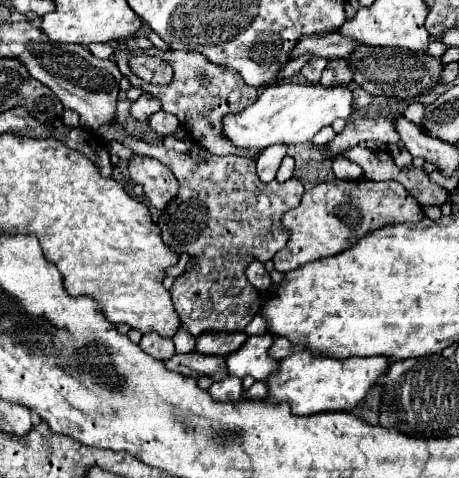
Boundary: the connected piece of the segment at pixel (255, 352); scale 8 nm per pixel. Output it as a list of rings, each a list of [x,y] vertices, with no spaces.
[[[270,332],[262,336],[250,336],[238,352],[232,352],[226,358],[230,374],[238,378],[252,376],[256,380],[268,380],[272,374],[276,374],[280,368],[280,362],[268,354],[272,342],[274,342],[274,336]]]

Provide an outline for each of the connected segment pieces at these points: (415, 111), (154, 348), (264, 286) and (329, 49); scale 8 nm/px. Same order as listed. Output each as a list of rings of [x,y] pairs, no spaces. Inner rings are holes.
[[[412,102],[412,104],[406,108],[404,116],[406,116],[410,122],[414,122],[414,124],[420,124],[420,120],[424,118],[424,106],[422,106],[420,102]]]
[[[144,334],[140,340],[140,346],[144,348],[144,352],[148,352],[150,356],[158,358],[158,360],[168,360],[170,356],[176,354],[174,350],[174,342],[170,338],[162,338],[160,334]]]
[[[252,262],[252,264],[248,266],[248,272],[246,272],[246,276],[248,276],[250,284],[252,284],[252,286],[256,286],[260,292],[264,292],[264,290],[268,290],[268,288],[272,286],[270,274],[266,272],[264,264],[260,264],[260,262]]]
[[[340,32],[328,34],[328,36],[302,36],[302,40],[292,50],[292,58],[302,56],[304,52],[312,52],[314,56],[332,60],[332,58],[348,58],[356,48],[360,48],[360,42],[348,36],[342,36]]]

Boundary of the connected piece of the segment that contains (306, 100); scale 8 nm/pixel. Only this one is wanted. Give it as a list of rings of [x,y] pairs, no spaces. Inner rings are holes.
[[[276,84],[272,88],[264,88],[260,92],[260,98],[248,106],[244,112],[240,114],[228,114],[224,116],[224,134],[234,142],[238,144],[238,148],[252,148],[252,150],[264,150],[272,144],[302,144],[302,142],[310,142],[312,136],[324,128],[324,126],[330,126],[336,118],[344,118],[348,120],[354,112],[354,96],[352,96],[352,88],[348,86],[330,86],[330,88],[324,88],[320,84]]]

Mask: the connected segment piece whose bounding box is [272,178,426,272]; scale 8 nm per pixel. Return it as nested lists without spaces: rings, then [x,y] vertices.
[[[358,178],[324,182],[308,190],[302,196],[298,208],[284,214],[282,224],[290,232],[290,240],[280,252],[276,252],[272,262],[278,272],[290,272],[308,262],[326,256],[336,256],[348,250],[360,238],[382,226],[418,222],[424,216],[424,208],[418,204],[418,200],[402,184],[396,184],[394,180],[372,182],[366,178]]]

